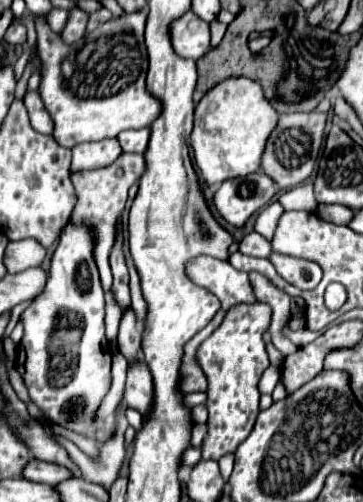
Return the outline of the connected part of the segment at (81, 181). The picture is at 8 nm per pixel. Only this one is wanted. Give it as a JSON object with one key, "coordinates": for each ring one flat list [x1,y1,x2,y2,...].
{"coordinates":[[123,153,109,167,95,169,95,171,81,171,81,173,73,173,71,175,71,181,73,181,75,191,77,191,77,203,75,203,75,209,71,213,71,223,73,225,83,225,83,227,89,225,93,229,93,241,95,241,93,257,95,257,95,263,97,263,97,269,99,269,101,285,105,289,105,301,107,301,105,325,107,325,107,339,109,341,117,339,117,329,119,329,119,321,121,321,121,309,117,307,117,303,113,301,113,295,109,293,109,287,111,287,111,281,113,281,111,269,109,269,109,253,111,253,115,237,117,237,121,213,125,209,127,189,143,175,143,171,145,171,145,159,143,159,143,155]]}

